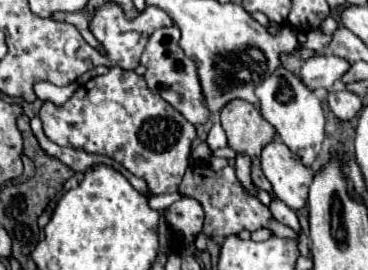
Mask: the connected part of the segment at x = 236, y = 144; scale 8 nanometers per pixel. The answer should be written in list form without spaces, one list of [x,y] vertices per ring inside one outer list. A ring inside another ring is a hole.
[[[232,100],[224,106],[220,120],[228,134],[228,146],[236,152],[246,152],[252,156],[252,182],[272,194],[272,184],[260,170],[260,152],[268,142],[272,142],[272,138],[276,138],[274,126],[268,124],[262,114],[244,100]]]

